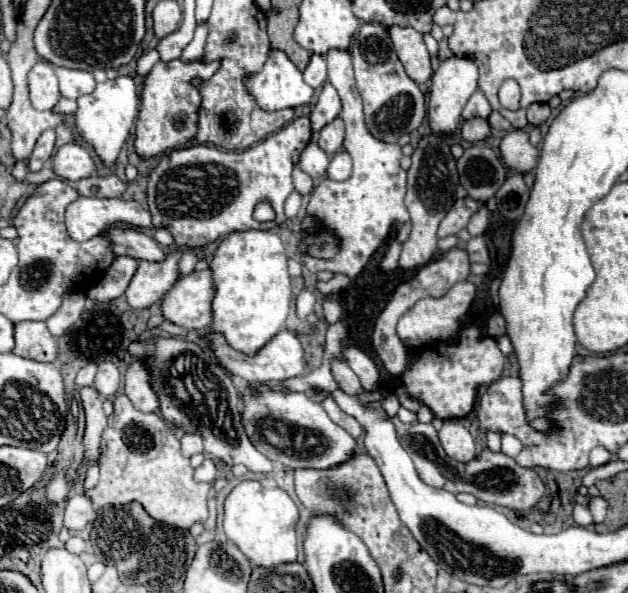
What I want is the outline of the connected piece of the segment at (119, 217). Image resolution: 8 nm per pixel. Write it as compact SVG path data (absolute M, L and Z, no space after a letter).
M78 197L66 211L66 227L72 239L92 239L100 231L120 223L142 229L152 227L150 211L136 201L98 197Z

